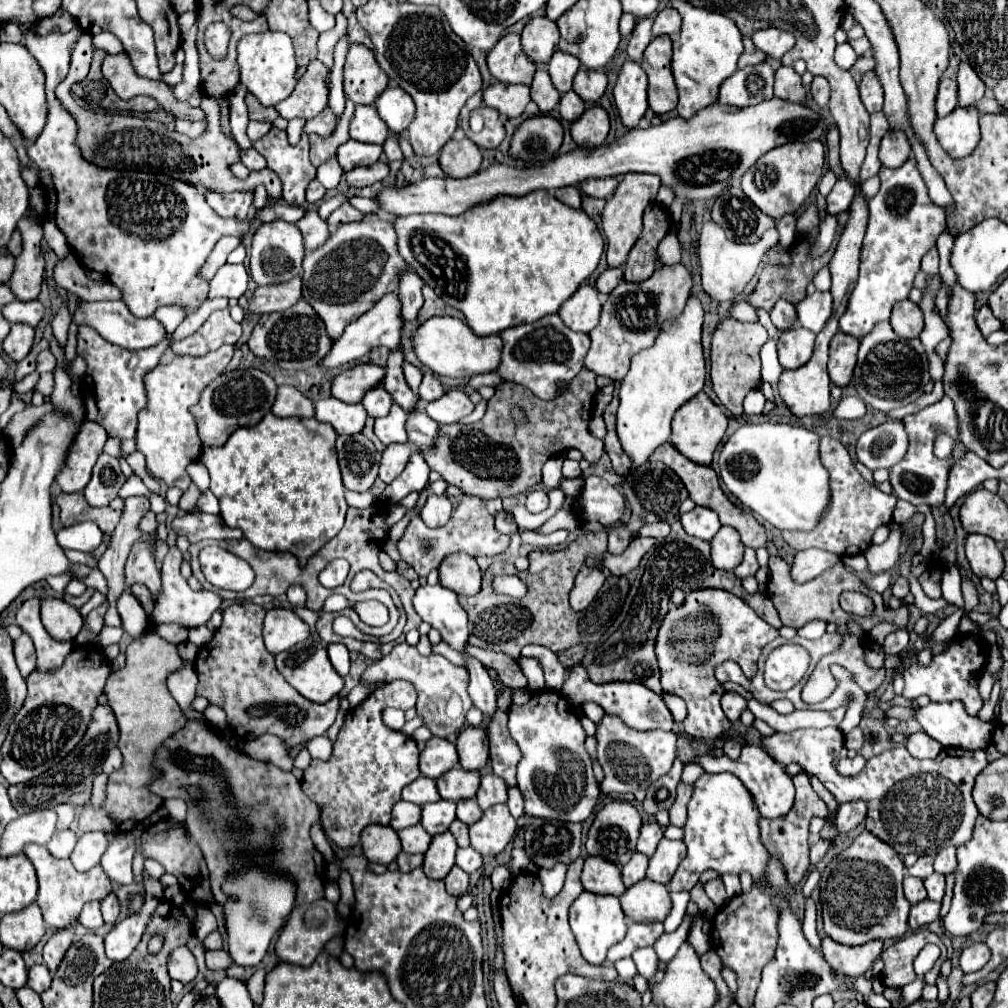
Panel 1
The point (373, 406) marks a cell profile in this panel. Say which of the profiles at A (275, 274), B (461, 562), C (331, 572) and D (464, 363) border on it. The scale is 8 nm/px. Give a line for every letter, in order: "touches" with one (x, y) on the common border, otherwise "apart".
A: apart
B: apart
C: apart
D: apart

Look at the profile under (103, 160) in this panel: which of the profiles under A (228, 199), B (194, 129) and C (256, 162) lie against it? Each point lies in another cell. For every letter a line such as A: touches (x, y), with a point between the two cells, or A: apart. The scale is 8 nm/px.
A: touches (228, 191)
B: touches (186, 134)
C: touches (239, 154)

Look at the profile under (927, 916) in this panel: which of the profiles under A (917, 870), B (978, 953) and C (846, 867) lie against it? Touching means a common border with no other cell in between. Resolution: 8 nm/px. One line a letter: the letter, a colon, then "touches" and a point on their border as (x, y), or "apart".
A: apart
B: apart
C: touches (908, 917)

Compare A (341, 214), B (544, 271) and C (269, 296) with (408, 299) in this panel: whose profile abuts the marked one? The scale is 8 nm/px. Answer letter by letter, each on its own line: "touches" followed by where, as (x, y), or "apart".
A: apart
B: touches (418, 274)
C: apart

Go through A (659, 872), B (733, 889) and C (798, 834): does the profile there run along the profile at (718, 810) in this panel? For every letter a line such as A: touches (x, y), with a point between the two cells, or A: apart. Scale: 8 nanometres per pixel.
A: touches (680, 862)
B: touches (730, 873)
C: touches (760, 838)

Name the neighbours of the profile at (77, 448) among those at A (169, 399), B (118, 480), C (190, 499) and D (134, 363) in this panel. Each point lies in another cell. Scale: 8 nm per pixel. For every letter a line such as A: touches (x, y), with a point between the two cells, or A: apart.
A: apart
B: touches (91, 472)
C: apart
D: touches (99, 424)

